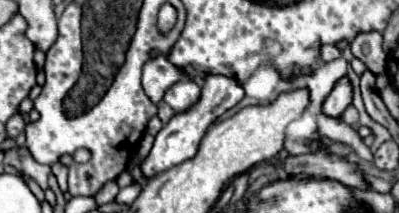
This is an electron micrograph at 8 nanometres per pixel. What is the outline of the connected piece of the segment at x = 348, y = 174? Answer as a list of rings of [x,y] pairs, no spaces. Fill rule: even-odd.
[[[316,151],[310,155],[288,155],[282,161],[282,167],[288,175],[326,177],[326,179],[336,179],[348,187],[368,189],[356,165],[350,165],[338,157],[330,157],[324,151]]]

